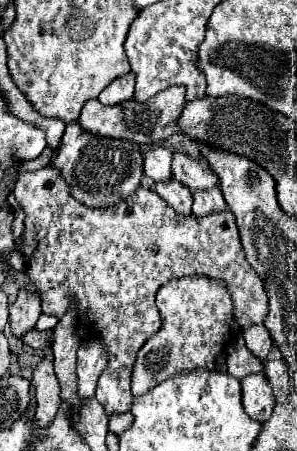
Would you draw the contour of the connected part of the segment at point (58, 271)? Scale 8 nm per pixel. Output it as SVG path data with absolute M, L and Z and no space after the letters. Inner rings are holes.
M54 167L22 173L16 183L16 199L26 213L24 243L20 247L20 253L26 257L32 281L38 285L38 291L42 291L42 313L62 317L70 299L76 297L80 313L90 309L90 335L98 337L110 351L110 365L100 375L96 387L96 399L100 405L104 405L108 417L126 413L132 407L132 365L138 349L150 335L160 329L160 313L156 309L154 297L156 291L170 279L182 275L208 275L226 281L234 299L234 317L242 329L254 323L262 323L268 313L268 297L264 293L262 279L244 257L236 221L230 211L214 213L208 217L184 217L170 209L164 199L148 187L140 187L134 195L126 197L116 207L88 209L70 197L68 185Z

